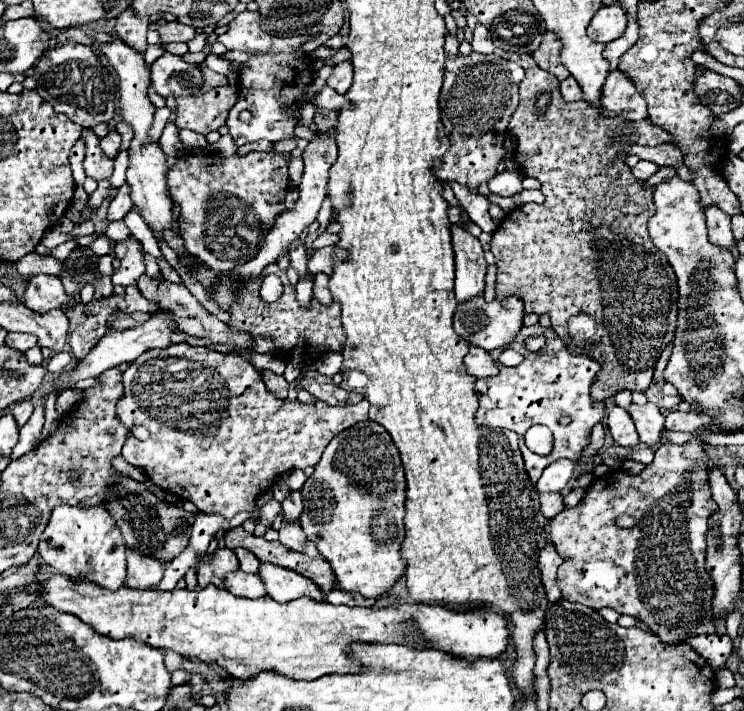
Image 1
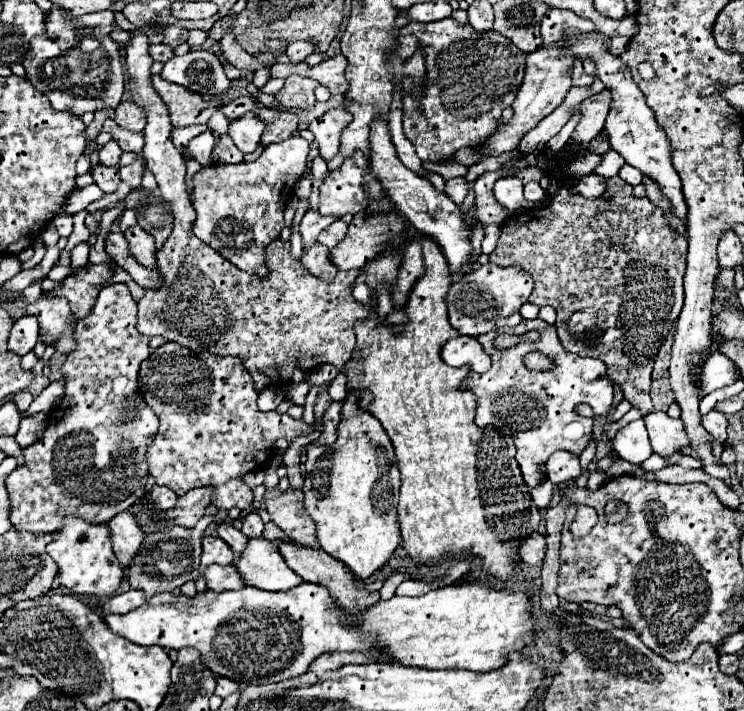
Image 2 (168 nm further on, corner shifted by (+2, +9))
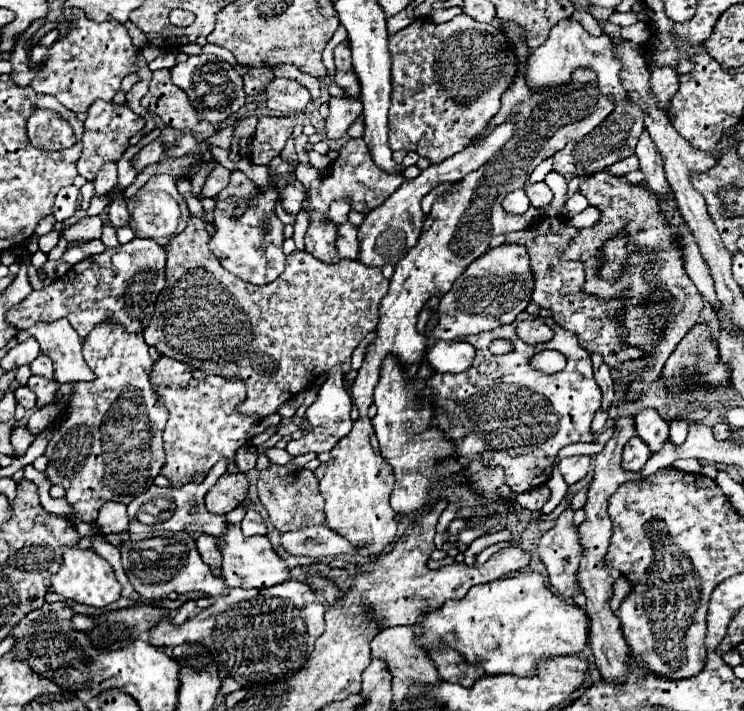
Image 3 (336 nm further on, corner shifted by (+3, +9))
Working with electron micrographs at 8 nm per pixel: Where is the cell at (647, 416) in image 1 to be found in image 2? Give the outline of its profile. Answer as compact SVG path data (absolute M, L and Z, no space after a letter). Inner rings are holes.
M666 412L648 414L644 418L644 424L650 434L650 442L652 442L654 452L662 458L670 458L672 454L690 446L684 422L670 418Z

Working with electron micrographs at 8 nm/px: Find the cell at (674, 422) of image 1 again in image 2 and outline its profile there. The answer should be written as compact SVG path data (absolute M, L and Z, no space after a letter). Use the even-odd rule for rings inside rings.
M716 410L708 412L706 416L702 416L702 424L716 438L716 442L720 442L720 444L726 442L726 426L728 426L728 420L726 420L726 416L722 412L716 412Z

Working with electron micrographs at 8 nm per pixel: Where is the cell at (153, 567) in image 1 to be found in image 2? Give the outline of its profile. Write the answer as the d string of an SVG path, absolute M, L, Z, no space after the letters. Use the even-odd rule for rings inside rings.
M128 510L116 514L112 520L106 522L110 528L110 536L112 536L112 550L118 558L118 562L128 568L130 558L134 558L134 554L138 554L138 546L142 544L142 530L138 526L138 522L134 520L134 514L130 514Z

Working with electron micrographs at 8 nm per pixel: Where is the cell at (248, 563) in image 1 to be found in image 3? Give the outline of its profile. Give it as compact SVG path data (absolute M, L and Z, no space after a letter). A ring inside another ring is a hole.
M217 462L215 468L207 474L207 478L201 482L201 484L187 484L185 488L161 488L161 486L151 486L145 494L141 494L139 498L135 498L127 510L129 510L129 530L135 534L135 532L151 532L151 530L187 530L187 532L205 532L205 534L211 534L215 538L223 536L225 530L227 530L227 520L223 514L211 514L211 512L205 512L201 516L195 514L193 506L197 504L197 500L203 500L205 492L217 482L219 476L223 476L227 472L227 466L225 462Z

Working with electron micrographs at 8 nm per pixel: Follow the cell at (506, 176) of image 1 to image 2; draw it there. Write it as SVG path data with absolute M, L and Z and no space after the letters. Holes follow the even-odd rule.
M500 178L494 186L494 196L510 214L518 214L522 210L528 210L528 202L522 190L524 184L520 178Z

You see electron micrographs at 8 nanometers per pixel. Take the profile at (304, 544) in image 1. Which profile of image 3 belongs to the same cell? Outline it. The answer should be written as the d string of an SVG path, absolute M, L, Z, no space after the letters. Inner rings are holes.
M271 464L265 472L261 472L257 490L259 490L259 500L269 512L269 518L273 526L279 532L295 532L305 526L317 526L323 524L325 514L323 514L323 496L319 494L319 482L313 476L311 470L305 470L301 466L275 466Z

